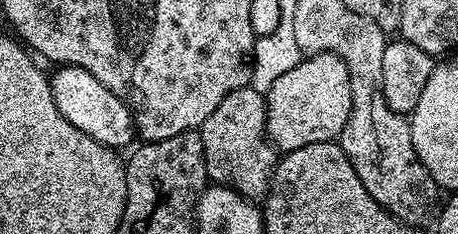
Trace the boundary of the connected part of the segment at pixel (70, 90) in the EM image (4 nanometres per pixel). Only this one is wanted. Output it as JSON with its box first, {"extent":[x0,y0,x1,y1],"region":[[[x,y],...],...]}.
{"extent":[50,65,137,149],"region":[[[63,65],[56,71],[59,72],[50,76],[51,92],[53,101],[57,101],[57,109],[61,109],[61,117],[77,125],[81,133],[89,133],[89,137],[101,145],[116,149],[130,148],[131,138],[134,140],[137,132],[135,120],[131,118],[127,106],[116,95],[109,93],[109,89],[105,89],[105,85],[101,85],[93,73],[85,69]]]}

